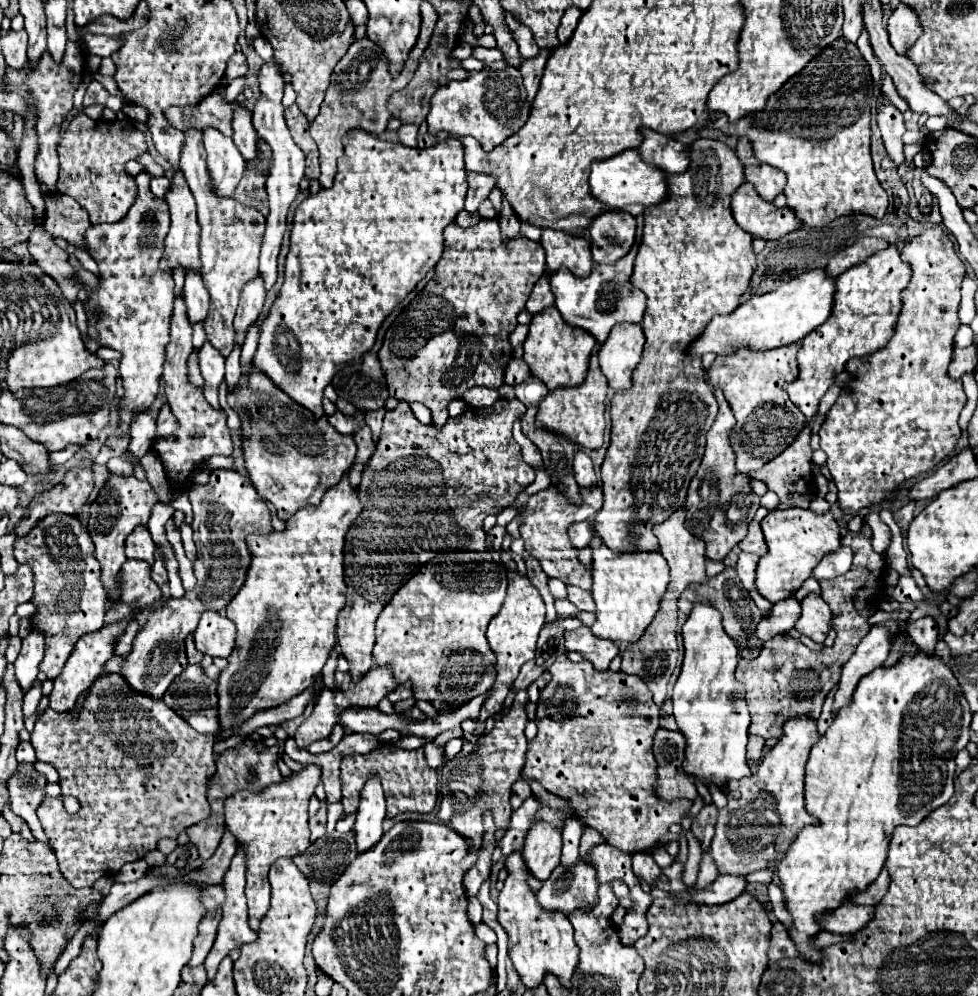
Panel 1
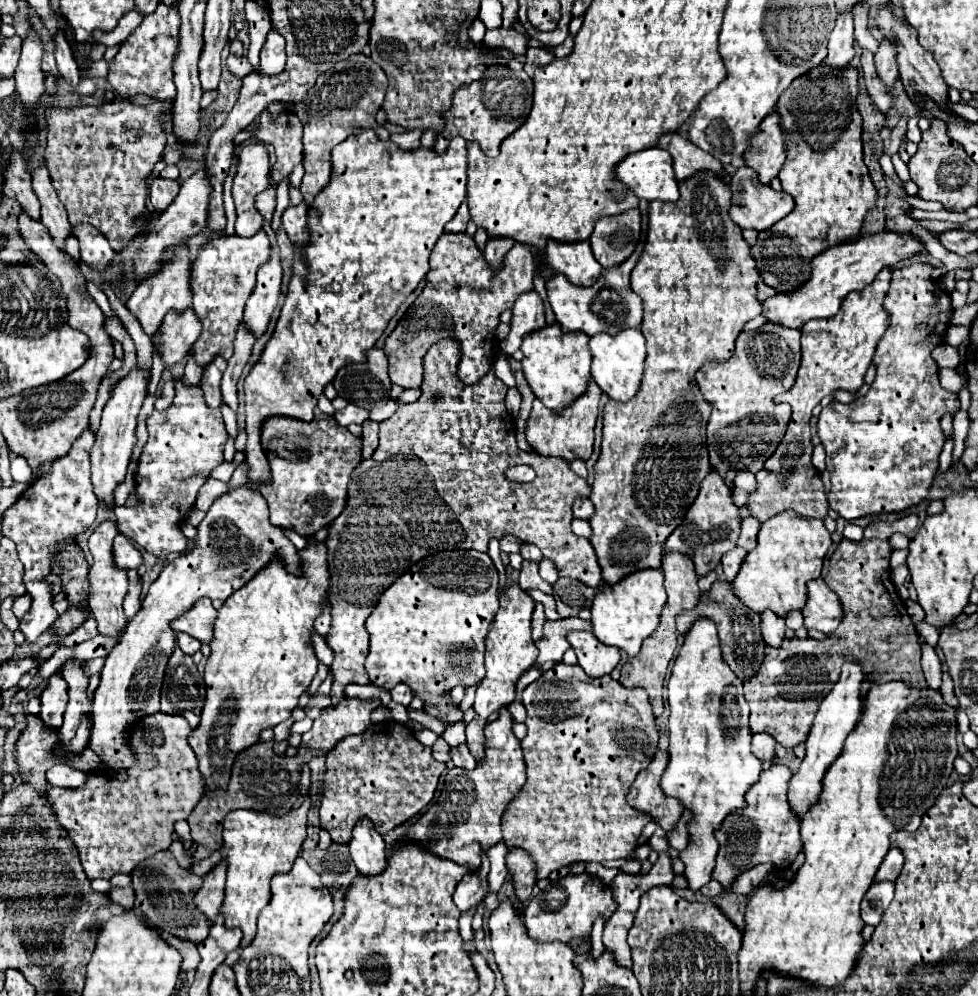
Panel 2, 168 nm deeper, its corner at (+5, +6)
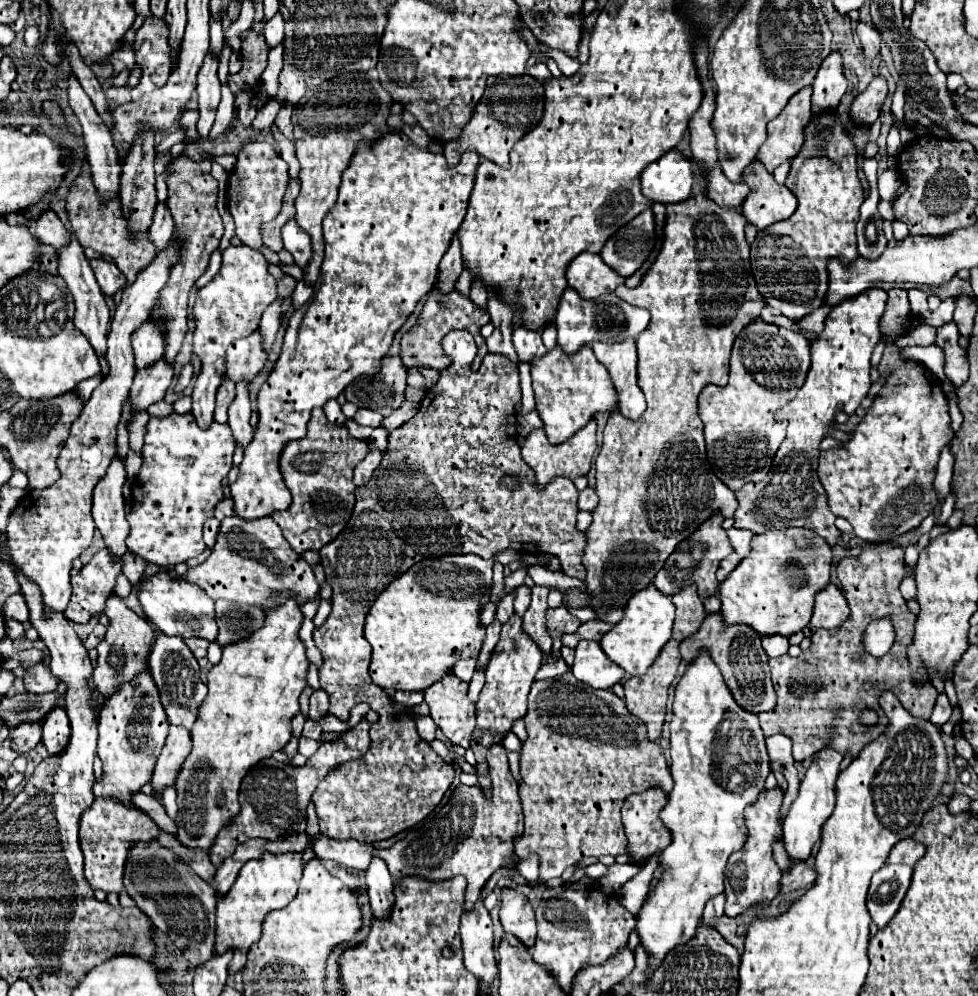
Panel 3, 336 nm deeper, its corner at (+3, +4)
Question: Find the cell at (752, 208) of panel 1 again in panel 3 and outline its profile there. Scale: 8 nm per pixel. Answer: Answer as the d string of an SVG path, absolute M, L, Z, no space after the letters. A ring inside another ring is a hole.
M753 162L743 172L743 182L751 188L741 212L749 224L765 230L771 224L787 220L797 208L797 198L789 188L779 186L771 174L767 174L761 162Z

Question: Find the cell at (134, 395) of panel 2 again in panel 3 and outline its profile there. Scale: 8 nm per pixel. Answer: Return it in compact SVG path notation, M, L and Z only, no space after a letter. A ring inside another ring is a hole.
M115 454L107 474L97 482L93 490L93 520L103 534L107 548L115 556L123 556L127 552L125 538L129 534L129 522L125 520L123 500L125 478L125 460Z

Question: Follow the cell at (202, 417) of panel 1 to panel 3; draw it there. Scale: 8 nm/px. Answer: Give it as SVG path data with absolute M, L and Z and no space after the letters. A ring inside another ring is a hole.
M171 412L169 416L157 418L153 416L147 422L145 444L143 444L143 466L137 474L135 482L135 498L131 504L131 512L127 514L127 522L131 524L131 532L127 536L127 548L147 562L159 566L175 566L189 558L199 556L205 550L205 542L201 538L201 528L207 518L213 516L213 508L219 500L223 500L221 480L231 470L231 458L235 450L235 440L231 440L231 428L219 422L213 422L207 430L199 428L195 416Z

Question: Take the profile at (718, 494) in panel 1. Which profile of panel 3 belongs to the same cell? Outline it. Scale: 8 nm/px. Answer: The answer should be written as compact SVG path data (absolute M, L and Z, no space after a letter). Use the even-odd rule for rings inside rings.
M713 514L707 522L703 522L703 526L699 526L699 530L695 530L695 534L691 534L691 538L683 540L677 548L675 554L671 554L671 558L667 558L667 562L663 564L663 574L671 576L671 578L655 578L653 584L667 596L679 592L683 586L687 584L697 584L699 588L699 596L711 596L715 592L715 588L719 586L715 572L719 568L719 562L729 556L733 552L729 538L727 538L727 530L721 526L723 524L723 514Z

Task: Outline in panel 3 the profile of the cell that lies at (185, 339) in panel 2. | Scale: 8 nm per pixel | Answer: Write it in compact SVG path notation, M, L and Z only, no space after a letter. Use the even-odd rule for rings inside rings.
M159 358L159 362L155 362L155 366L151 366L151 370L143 370L143 374L135 374L129 398L133 402L133 412L137 410L147 410L153 402L161 400L165 396L165 390L171 386L173 382L173 366L167 366L167 362L163 362Z

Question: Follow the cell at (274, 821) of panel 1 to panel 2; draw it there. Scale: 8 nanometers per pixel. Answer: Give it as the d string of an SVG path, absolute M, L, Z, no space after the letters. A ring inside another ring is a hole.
M309 798L301 808L285 814L283 818L273 816L269 812L253 812L253 810L235 810L225 818L223 828L223 852L229 862L227 868L227 888L225 900L221 906L221 914L225 916L225 928L241 928L243 940L241 948L245 948L257 930L257 916L269 904L271 890L269 882L275 874L291 872L295 858L299 856L301 844L307 838L307 812L311 804Z

